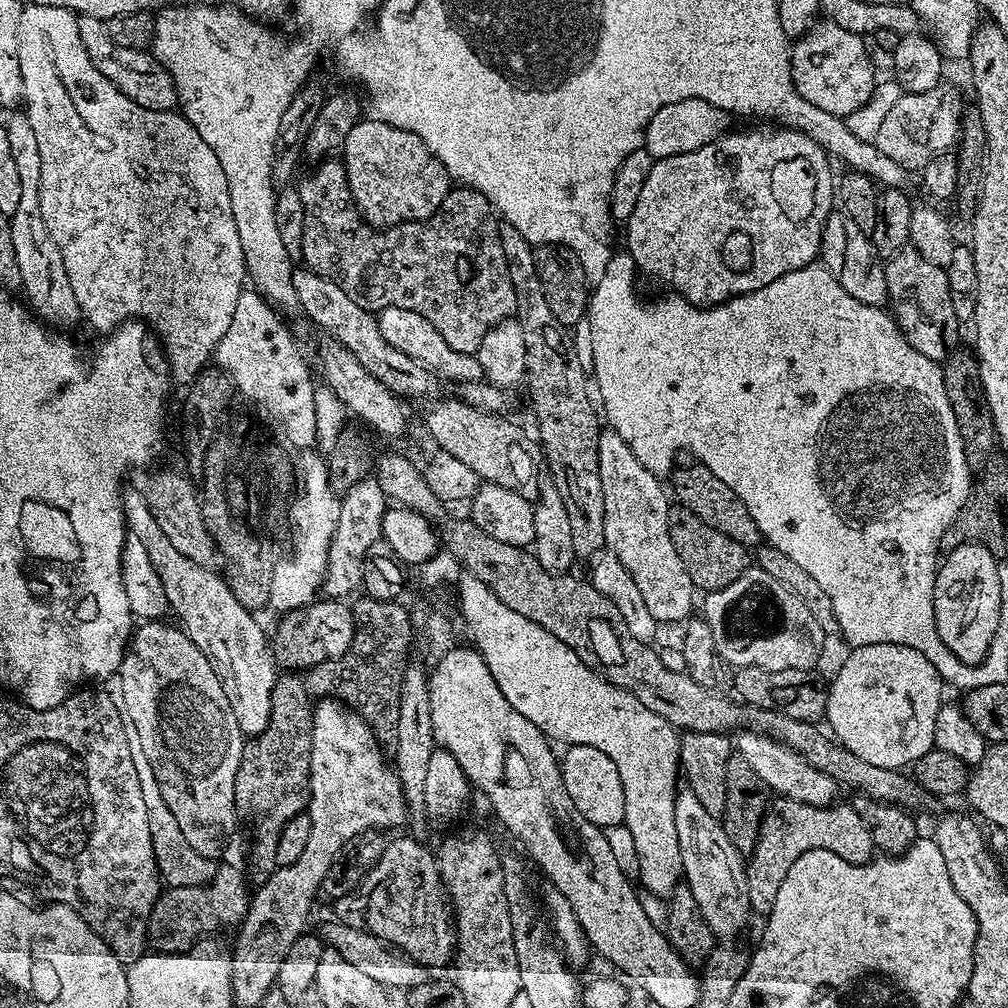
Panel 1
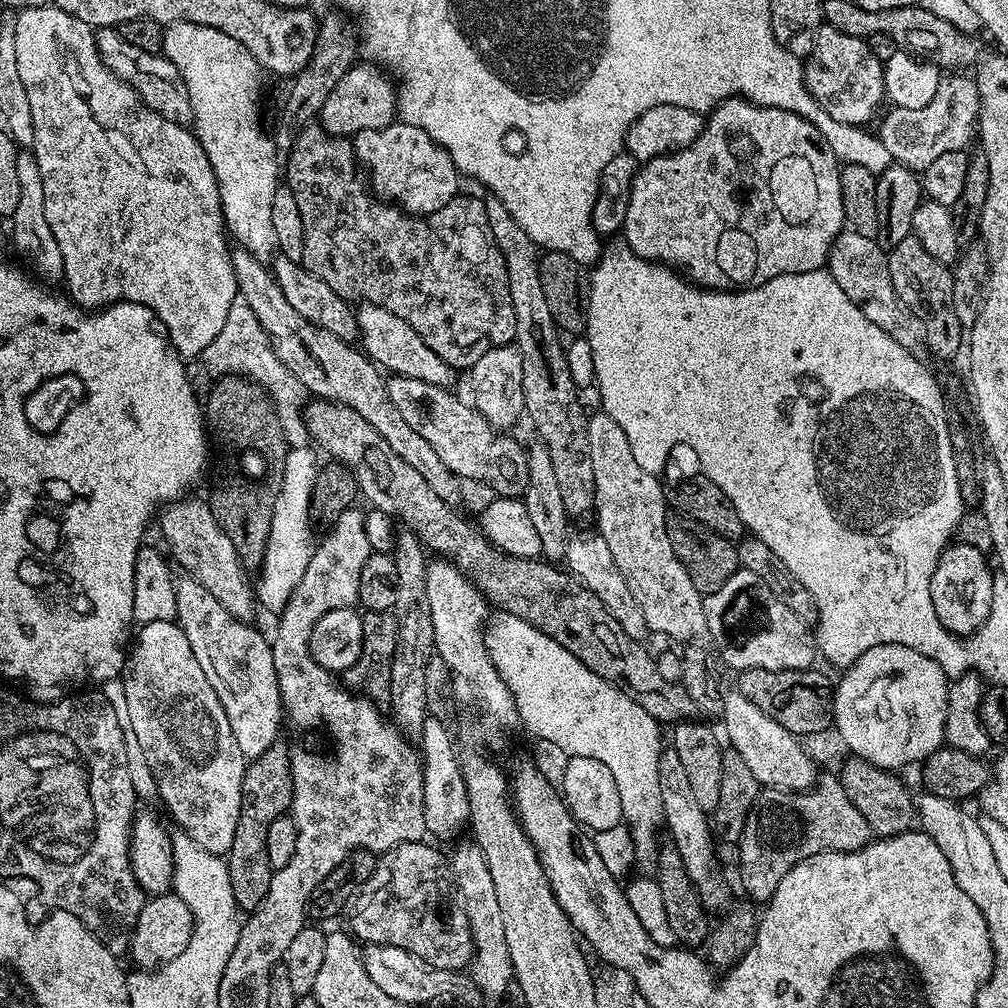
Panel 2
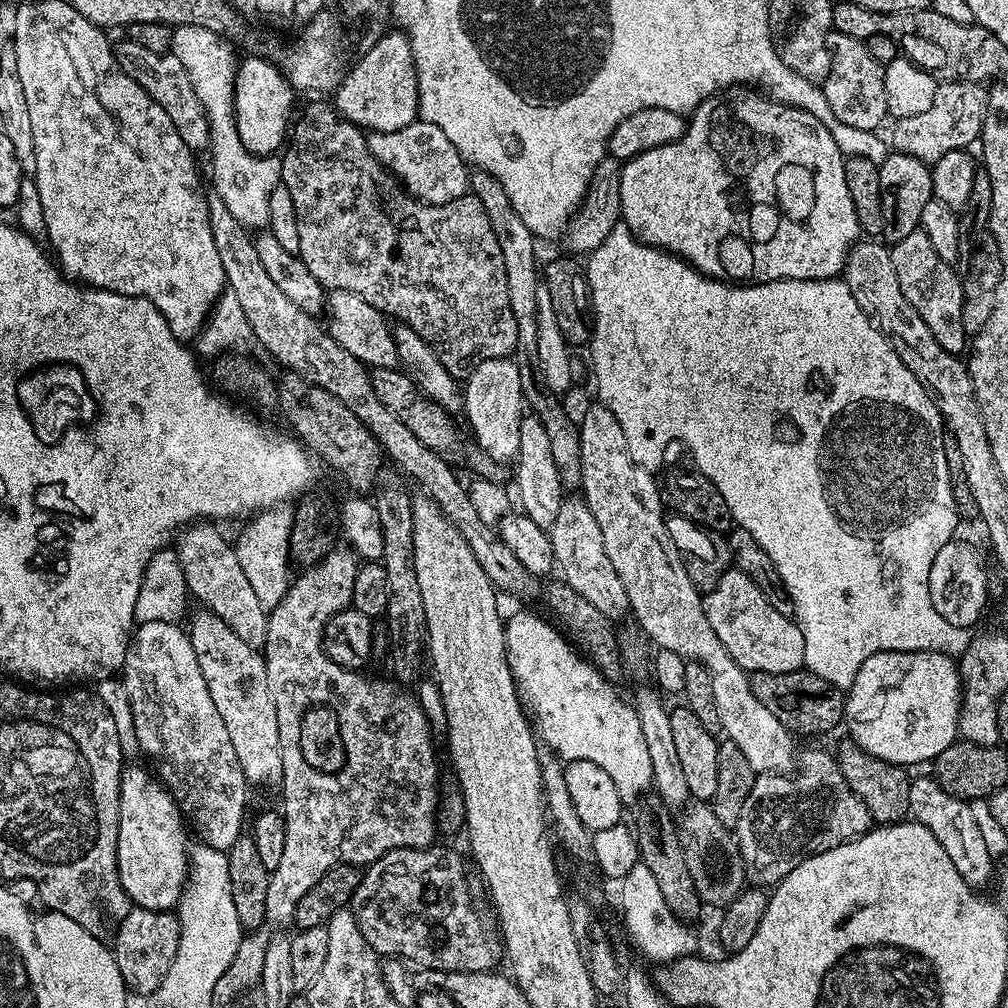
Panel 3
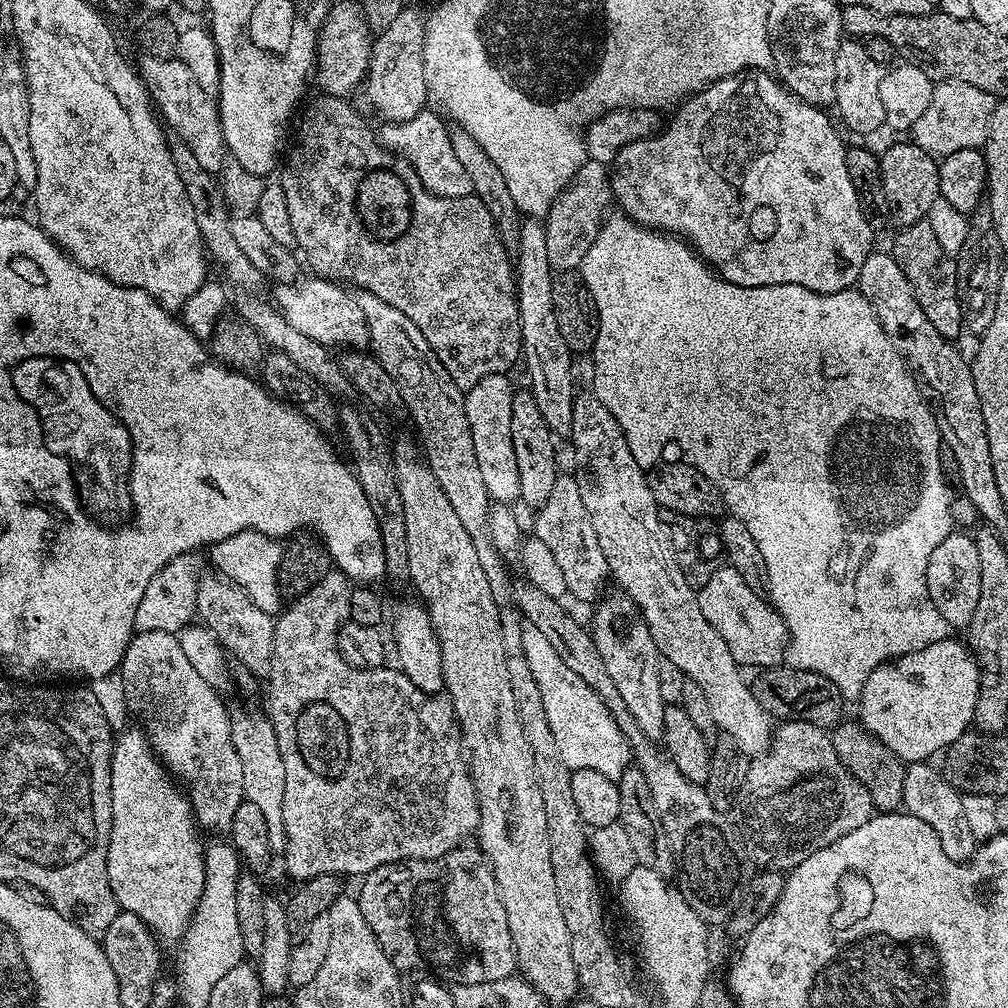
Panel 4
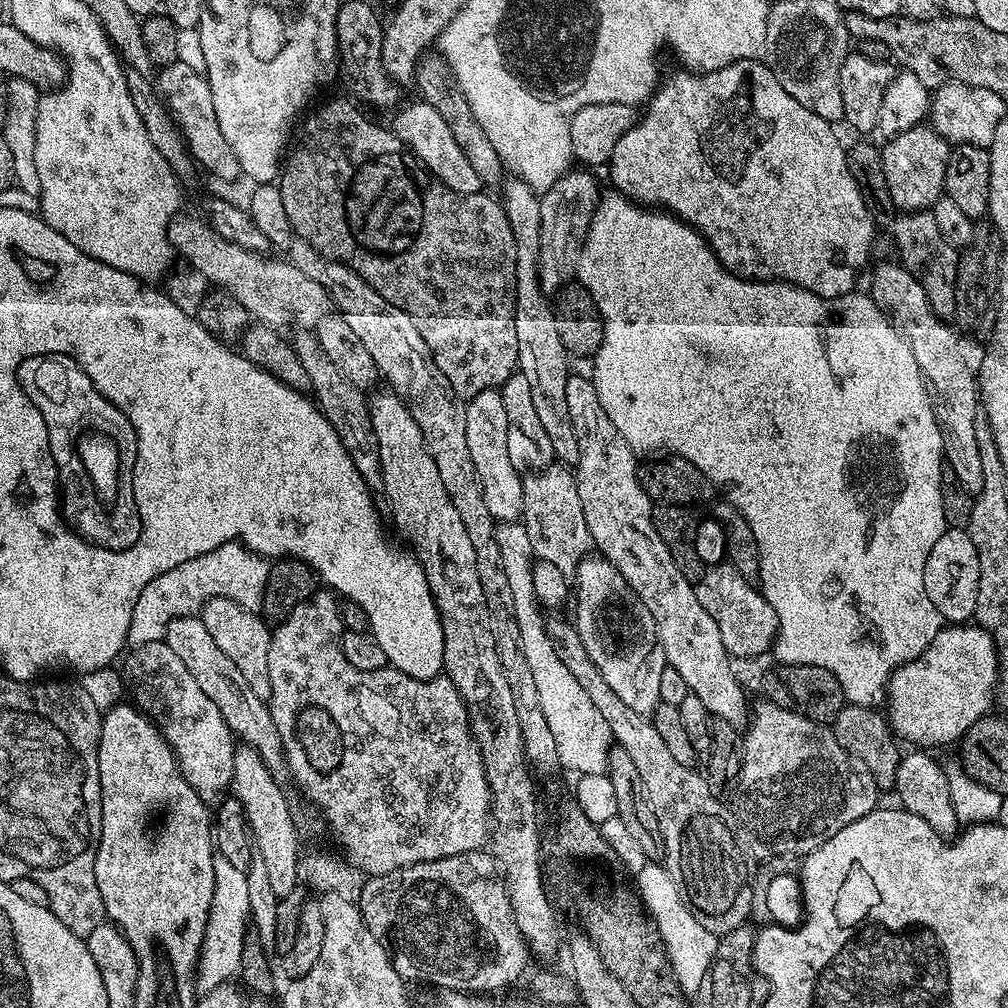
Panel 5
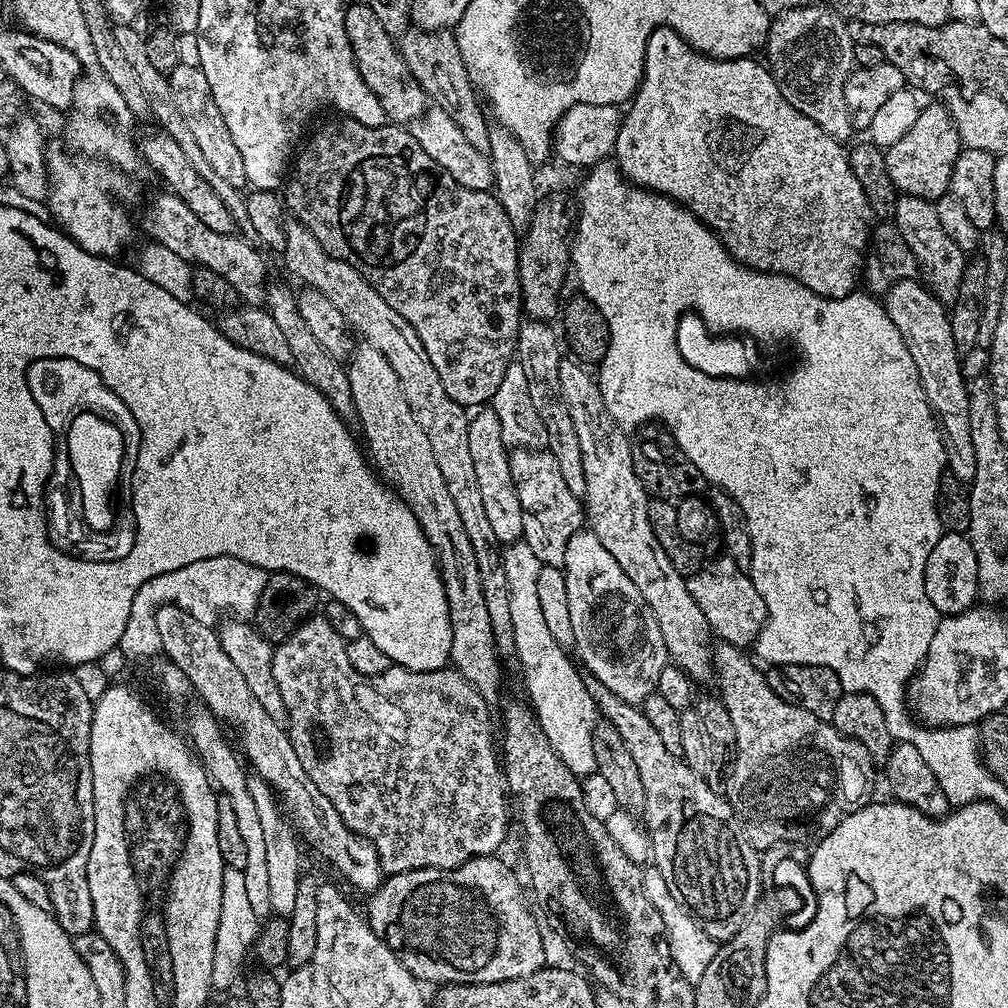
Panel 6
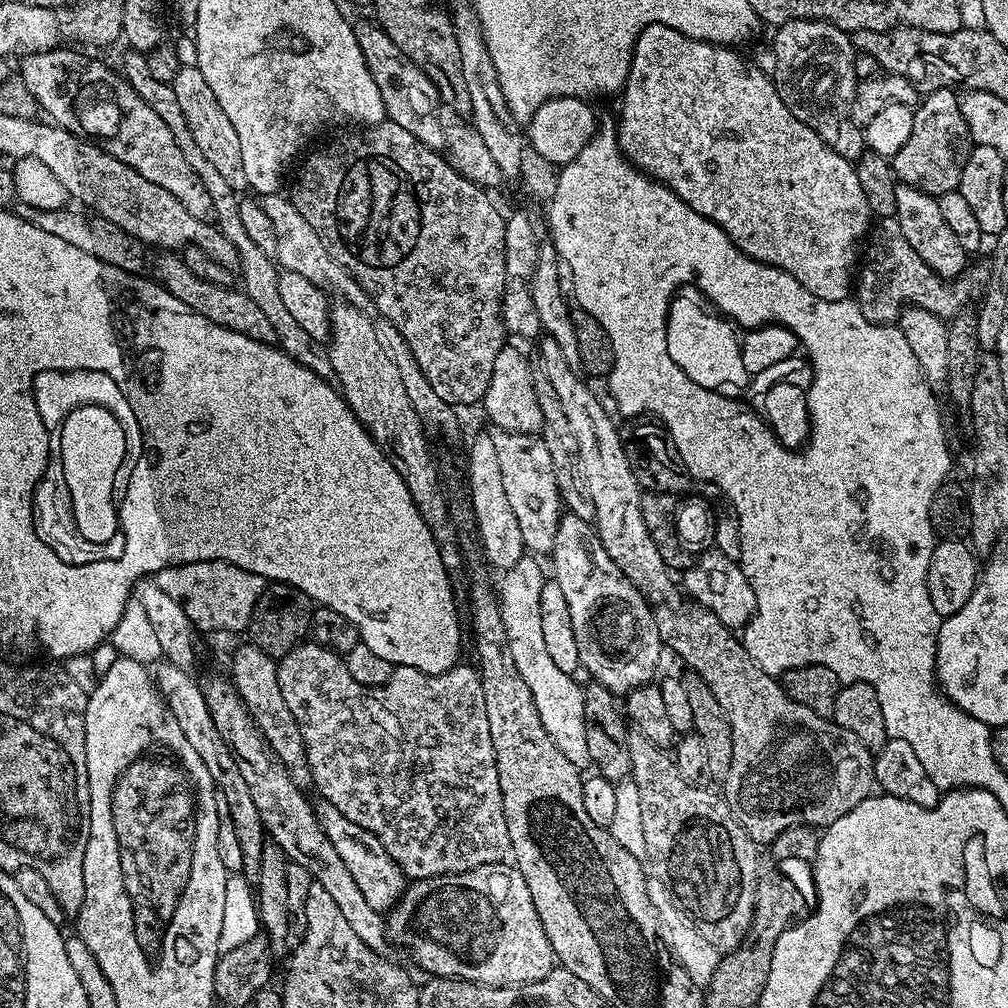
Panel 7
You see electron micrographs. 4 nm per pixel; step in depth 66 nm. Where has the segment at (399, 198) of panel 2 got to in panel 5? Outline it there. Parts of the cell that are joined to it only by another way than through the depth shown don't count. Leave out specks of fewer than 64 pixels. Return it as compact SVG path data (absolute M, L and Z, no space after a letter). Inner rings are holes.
M423 102L406 104L395 113L397 116L390 121L392 133L419 158L421 164L432 175L440 179L450 190L462 194L474 194L481 191L482 185L478 178L478 170L470 166L466 154L462 154L462 146L454 142L454 134L450 134L450 126L446 126L446 118L442 118L442 114L438 114L438 110L434 110L434 106L429 104Z

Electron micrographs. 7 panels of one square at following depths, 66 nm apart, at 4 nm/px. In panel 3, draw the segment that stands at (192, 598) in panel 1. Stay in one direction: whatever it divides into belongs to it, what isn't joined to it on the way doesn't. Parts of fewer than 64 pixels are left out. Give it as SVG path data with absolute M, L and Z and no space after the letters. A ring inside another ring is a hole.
M200 610L193 618L190 635L198 666L202 666L202 674L210 690L210 698L214 698L218 714L222 714L222 722L226 722L226 730L230 734L234 754L238 754L244 777L252 786L279 785L284 775L282 750L278 746L278 714L274 710L274 698L270 694L261 649L242 642L242 638L238 638L238 634L234 634L234 630L222 622L222 618L207 610Z

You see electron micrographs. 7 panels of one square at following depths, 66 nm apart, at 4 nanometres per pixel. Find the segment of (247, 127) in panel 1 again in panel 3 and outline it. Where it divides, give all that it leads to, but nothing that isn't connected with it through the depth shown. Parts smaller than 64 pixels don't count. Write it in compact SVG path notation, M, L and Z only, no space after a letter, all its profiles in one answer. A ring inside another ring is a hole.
M182 24L172 28L173 56L186 66L186 74L190 74L190 86L194 86L194 94L198 94L198 102L202 102L202 110L210 126L210 142L208 148L212 152L212 184L214 194L226 202L226 210L239 220L260 220L260 208L269 208L268 180L269 161L263 156L256 156L246 151L236 133L236 70L238 56L232 53L233 45L225 37L215 36L210 30Z

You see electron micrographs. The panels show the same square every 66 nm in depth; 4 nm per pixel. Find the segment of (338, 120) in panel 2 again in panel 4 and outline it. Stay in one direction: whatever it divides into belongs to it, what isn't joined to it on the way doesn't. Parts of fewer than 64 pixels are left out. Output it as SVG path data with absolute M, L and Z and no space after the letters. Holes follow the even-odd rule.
M406 6L398 18L386 26L386 30L375 33L368 74L358 92L358 96L364 99L362 108L365 113L373 112L381 116L381 121L397 124L403 120L413 120L418 113L425 111L430 100L424 69L425 27L425 17L419 16L412 6Z

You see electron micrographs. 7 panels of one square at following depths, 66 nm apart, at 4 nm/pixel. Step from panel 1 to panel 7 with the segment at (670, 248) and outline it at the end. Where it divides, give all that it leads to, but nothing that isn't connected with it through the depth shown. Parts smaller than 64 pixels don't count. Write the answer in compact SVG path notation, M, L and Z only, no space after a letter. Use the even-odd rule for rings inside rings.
M648 24L638 34L638 42L632 47L632 65L628 71L628 80L624 83L622 89L622 97L624 101L620 104L620 124L615 125L616 140L620 143L620 151L624 153L626 159L630 161L635 168L639 168L647 176L651 176L654 180L659 180L661 184L667 186L674 194L678 194L678 198L682 198L682 202L686 202L686 206L690 206L690 210L694 210L698 214L702 214L706 218L710 218L710 222L714 222L724 231L734 242L734 246L738 250L742 250L742 254L746 254L750 258L757 260L759 264L769 264L775 268L779 268L781 272L790 274L794 278L798 278L798 282L802 282L802 286L806 286L806 290L810 290L810 294L814 294L818 298L822 298L826 302L838 302L839 300L849 299L854 292L854 277L858 272L858 257L862 252L862 241L867 237L870 231L870 213L868 203L866 202L866 194L862 194L862 186L858 183L858 174L854 167L853 161L842 158L842 154L838 154L826 142L822 142L822 138L814 130L810 130L810 126L806 126L806 122L798 122L798 118L794 118L794 114L790 114L790 110L786 106L786 102L782 102L782 98L778 94L773 77L768 76L756 64L751 64L748 60L743 60L739 56L739 51L733 50L731 47L722 44L711 44L705 40L695 40L686 34L682 34L678 30L674 30L665 24Z

